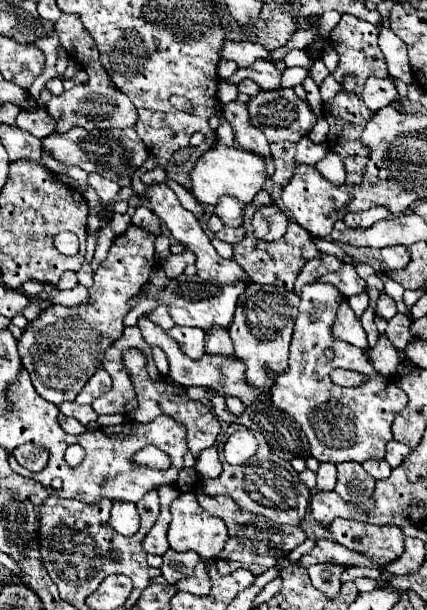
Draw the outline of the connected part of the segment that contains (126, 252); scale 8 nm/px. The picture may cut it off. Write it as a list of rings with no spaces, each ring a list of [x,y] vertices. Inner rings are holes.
[[[130,225],[126,233],[114,239],[106,261],[94,273],[94,285],[88,289],[90,297],[84,305],[52,305],[26,325],[18,341],[18,353],[36,391],[46,401],[54,405],[74,401],[84,383],[100,369],[104,351],[122,335],[122,321],[130,311],[130,299],[150,281],[150,271],[156,267],[154,239],[152,233]]]

